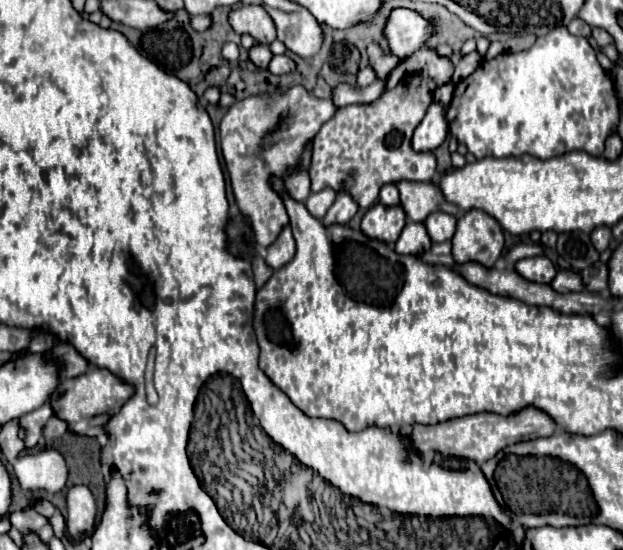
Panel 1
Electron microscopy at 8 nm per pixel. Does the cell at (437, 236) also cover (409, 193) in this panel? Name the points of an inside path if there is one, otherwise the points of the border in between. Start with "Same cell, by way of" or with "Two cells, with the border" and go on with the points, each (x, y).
Two cells, with the border (424, 223), (426, 221), (426, 218), (428, 218), (428, 216), (432, 215), (434, 212), (445, 212), (450, 216), (455, 216), (457, 219)

